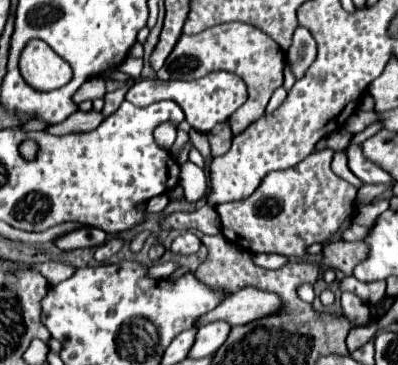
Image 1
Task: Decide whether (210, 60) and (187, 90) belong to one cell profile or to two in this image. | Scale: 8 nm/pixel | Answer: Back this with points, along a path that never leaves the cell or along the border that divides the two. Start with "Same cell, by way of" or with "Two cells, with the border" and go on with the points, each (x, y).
Two cells, with the border (157, 78), (162, 80), (192, 81), (202, 79), (209, 75), (209, 73), (228, 71), (229, 73), (235, 73), (244, 81)

